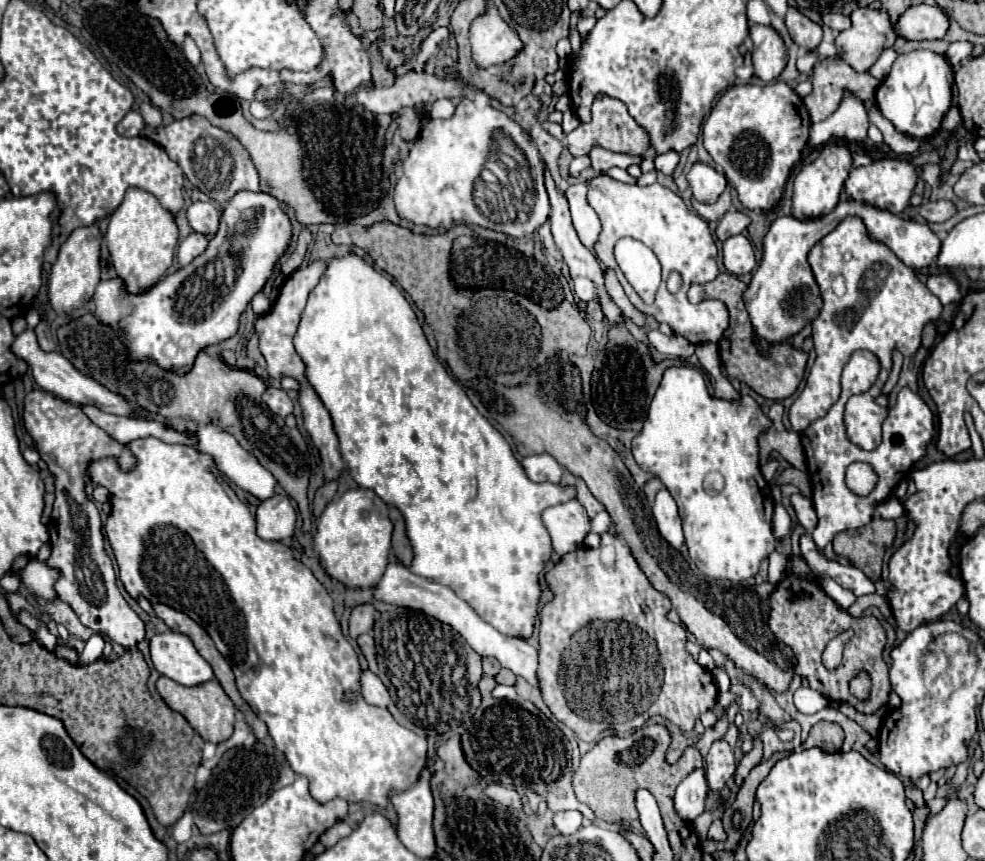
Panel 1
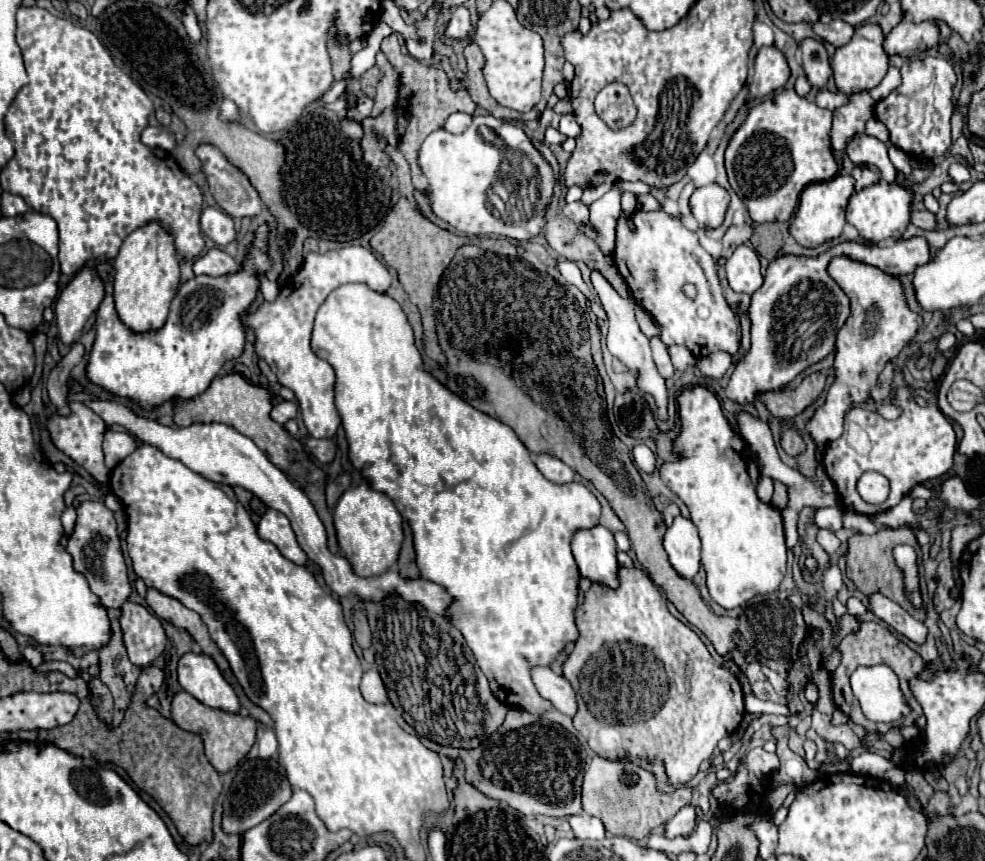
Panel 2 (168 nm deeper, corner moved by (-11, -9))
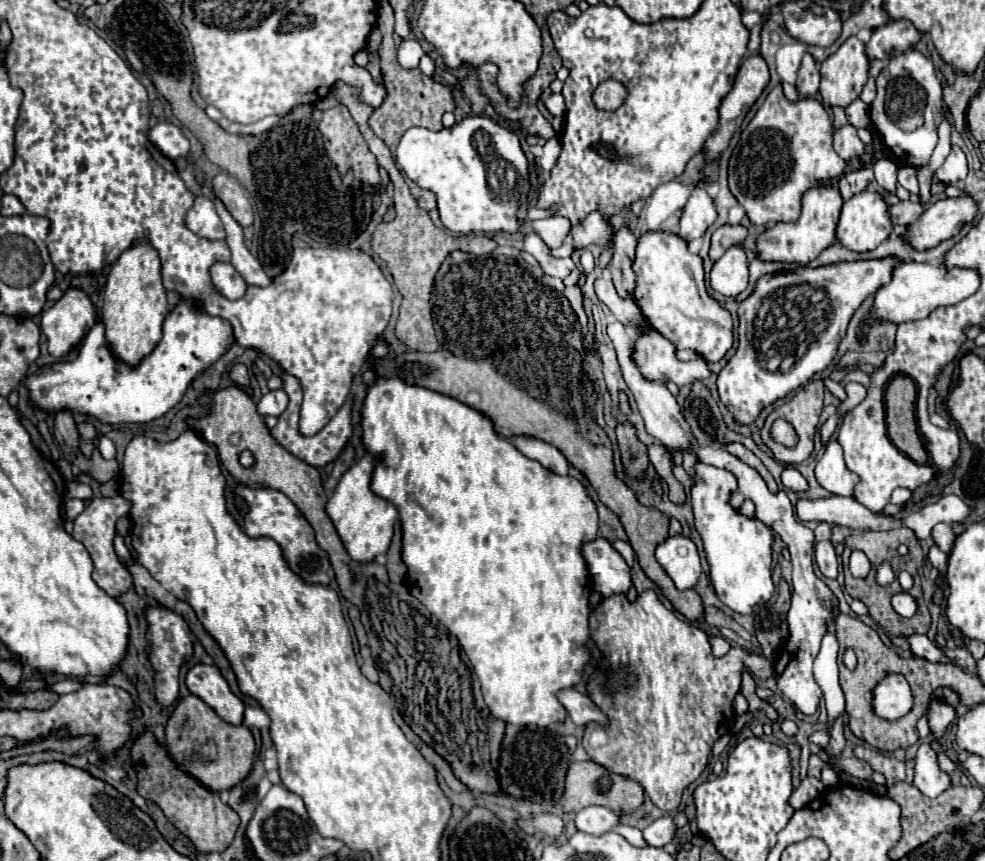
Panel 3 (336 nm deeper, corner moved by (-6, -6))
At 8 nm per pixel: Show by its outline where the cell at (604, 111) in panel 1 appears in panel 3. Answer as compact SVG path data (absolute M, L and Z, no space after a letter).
M609 79L609 81L603 81L603 83L597 87L597 91L595 91L595 95L593 95L593 101L595 101L595 105L597 105L599 109L613 111L613 109L617 109L617 107L623 105L625 95L627 95L625 87L623 87L619 81Z

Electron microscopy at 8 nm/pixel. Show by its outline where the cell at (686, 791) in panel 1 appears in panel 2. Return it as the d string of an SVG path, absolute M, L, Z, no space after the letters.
M686 804L672 818L672 822L666 826L664 836L666 838L676 838L676 836L682 836L682 834L690 834L694 828L696 828L696 806L694 804Z

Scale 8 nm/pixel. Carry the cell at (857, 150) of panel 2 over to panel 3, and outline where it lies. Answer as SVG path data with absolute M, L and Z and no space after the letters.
M879 159L875 165L873 165L873 171L875 171L875 179L877 183L891 195L895 195L897 191L897 165L889 159Z

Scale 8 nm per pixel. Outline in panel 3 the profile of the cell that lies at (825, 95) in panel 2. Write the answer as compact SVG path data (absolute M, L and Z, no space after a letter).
M855 99L847 109L847 119L853 127L867 127L869 125L869 117L867 117L867 105L861 99Z

